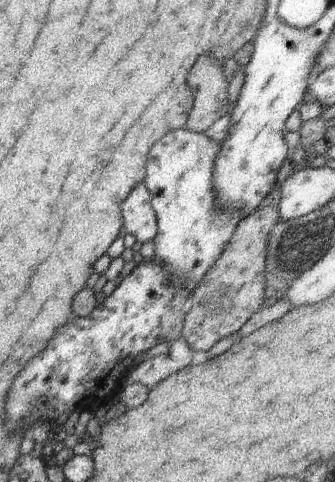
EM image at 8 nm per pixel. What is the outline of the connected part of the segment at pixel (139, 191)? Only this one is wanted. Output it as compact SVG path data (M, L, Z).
M138 184L122 202L124 228L138 242L150 242L158 234L158 223L145 184Z

